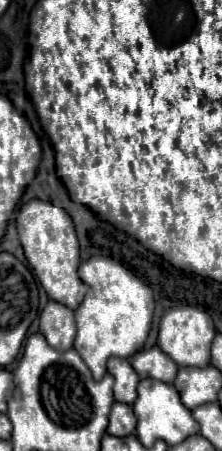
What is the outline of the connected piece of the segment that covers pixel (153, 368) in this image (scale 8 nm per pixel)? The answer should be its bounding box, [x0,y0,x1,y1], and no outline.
[130,346,178,384]

